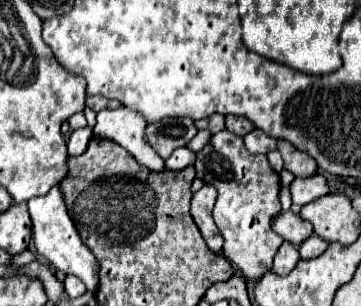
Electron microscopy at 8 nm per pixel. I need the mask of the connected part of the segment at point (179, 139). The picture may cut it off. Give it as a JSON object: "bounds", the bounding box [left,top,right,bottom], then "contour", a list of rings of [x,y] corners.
{"bounds":[147,117,197,159],"contour":[[[165,117],[147,127],[147,139],[163,159],[167,159],[177,147],[187,145],[195,135],[197,127],[191,117]]]}

